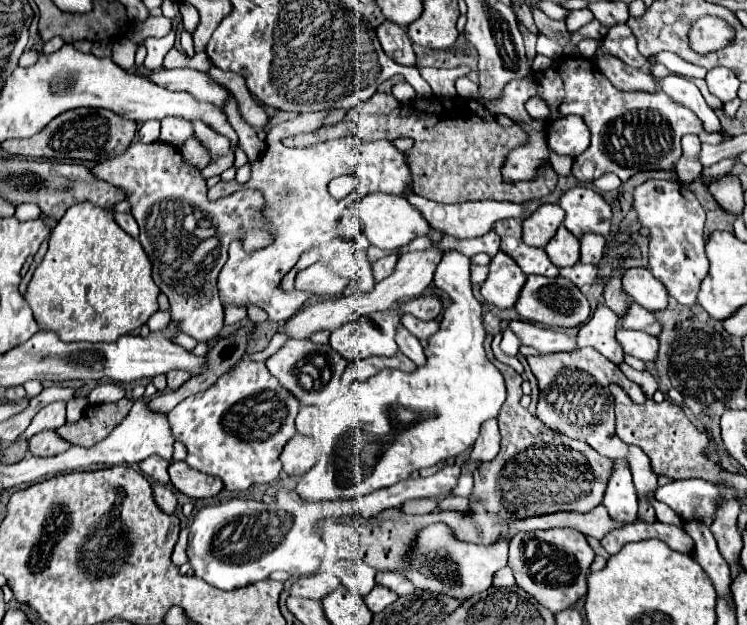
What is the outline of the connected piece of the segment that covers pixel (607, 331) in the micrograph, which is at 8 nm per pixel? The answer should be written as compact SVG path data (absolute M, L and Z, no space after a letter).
M598 305L594 315L578 331L578 347L592 347L614 365L624 361L622 345L616 341L616 327L620 317L606 305Z

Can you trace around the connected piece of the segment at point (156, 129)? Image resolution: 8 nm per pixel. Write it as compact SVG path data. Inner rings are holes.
M146 121L138 129L138 137L142 143L154 143L160 139L160 121Z

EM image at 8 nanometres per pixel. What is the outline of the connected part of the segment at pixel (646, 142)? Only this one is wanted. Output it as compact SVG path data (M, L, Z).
M560 57L546 71L534 73L528 79L510 81L506 85L506 89L504 89L504 95L502 95L500 103L484 103L484 105L490 105L490 109L494 113L504 113L508 119L512 119L516 125L520 125L524 129L524 133L528 135L528 143L526 145L520 145L520 147L512 149L506 155L506 161L502 165L502 175L504 175L506 183L536 179L538 177L538 169L550 161L544 121L530 117L528 111L524 109L524 103L528 99L532 99L532 97L542 97L546 101L546 105L550 109L550 121L556 121L560 117L568 117L568 115L578 115L588 125L588 129L590 129L590 147L580 157L574 159L574 167L572 167L572 173L582 183L592 183L594 179L602 177L604 173L614 173L622 181L626 181L634 173L640 173L640 171L672 169L674 163L682 157L680 139L686 133L702 133L704 131L700 119L696 119L696 115L688 107L684 107L680 103L674 103L664 91L656 91L656 93L618 91L588 59L582 59L582 57Z

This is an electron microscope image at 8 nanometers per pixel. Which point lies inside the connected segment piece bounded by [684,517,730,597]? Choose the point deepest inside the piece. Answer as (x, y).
(707, 554)

